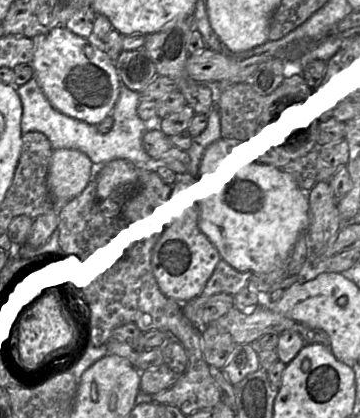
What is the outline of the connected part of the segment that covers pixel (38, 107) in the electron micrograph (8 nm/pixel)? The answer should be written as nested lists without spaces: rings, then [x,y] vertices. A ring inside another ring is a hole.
[[[34,77],[16,89],[23,108],[22,133],[41,132],[48,138],[54,151],[76,151],[83,154],[93,166],[93,177],[96,170],[109,164],[125,164],[135,172],[152,171],[151,164],[144,156],[146,126],[138,117],[138,105],[141,102],[138,93],[121,84],[119,98],[111,113],[113,127],[107,135],[101,135],[96,126],[77,121],[53,108]]]

